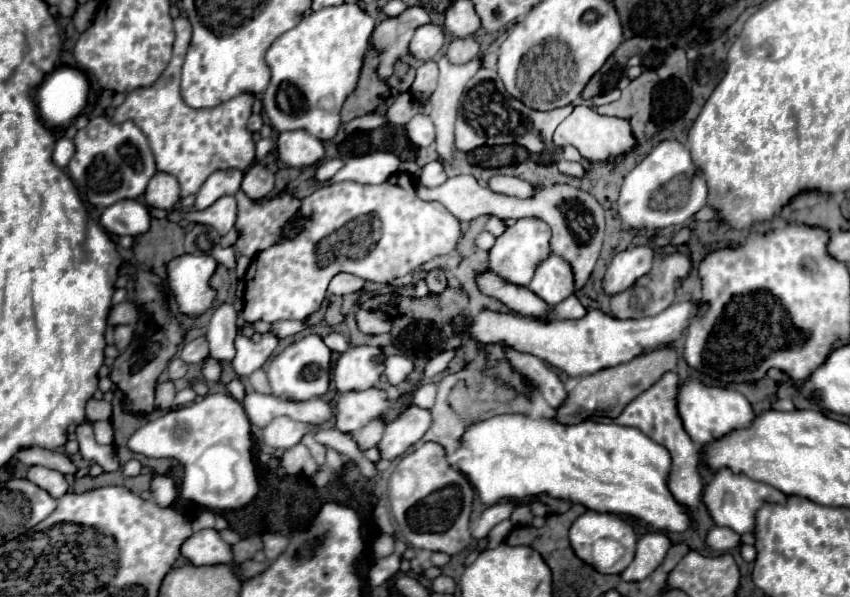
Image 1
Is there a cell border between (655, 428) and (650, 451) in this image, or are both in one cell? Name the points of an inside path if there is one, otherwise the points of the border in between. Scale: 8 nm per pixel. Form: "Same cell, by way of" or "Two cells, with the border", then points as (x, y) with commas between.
Two cells, with the border (616, 424), (638, 428), (643, 434), (649, 436), (651, 440), (661, 444), (661, 446), (664, 446), (669, 451), (671, 467), (666, 479), (668, 487)

